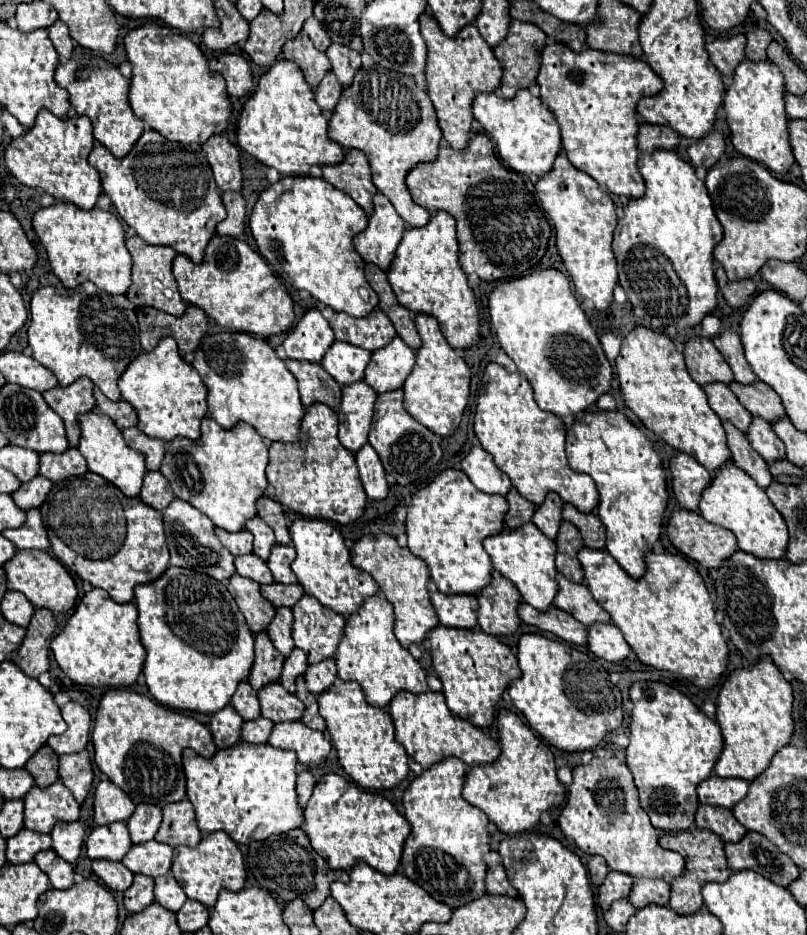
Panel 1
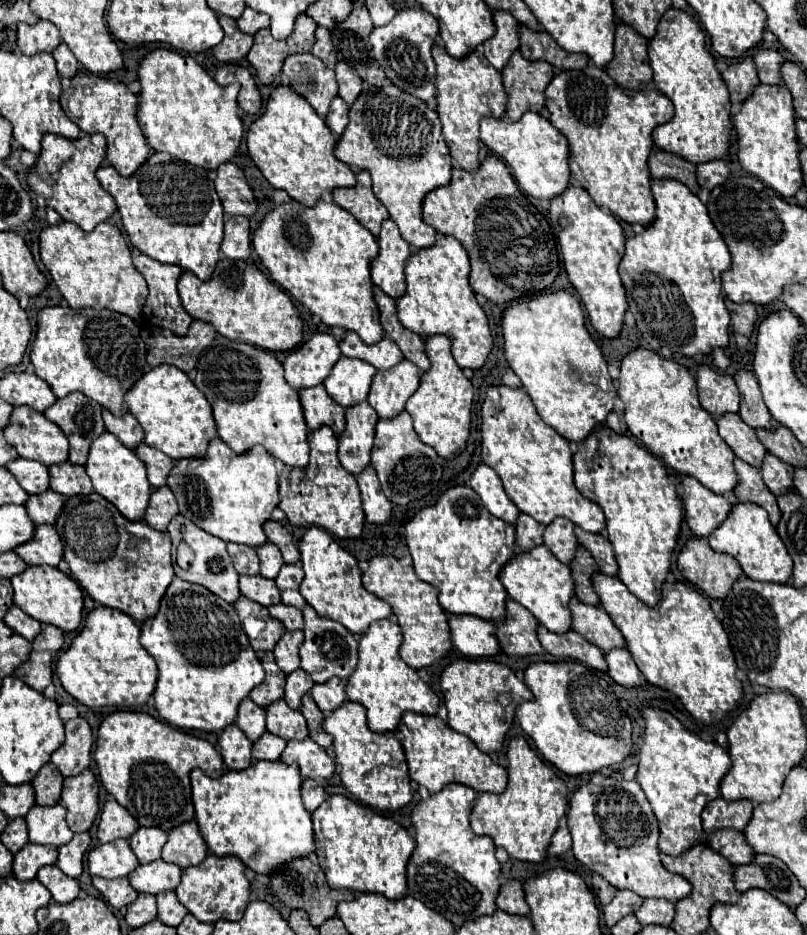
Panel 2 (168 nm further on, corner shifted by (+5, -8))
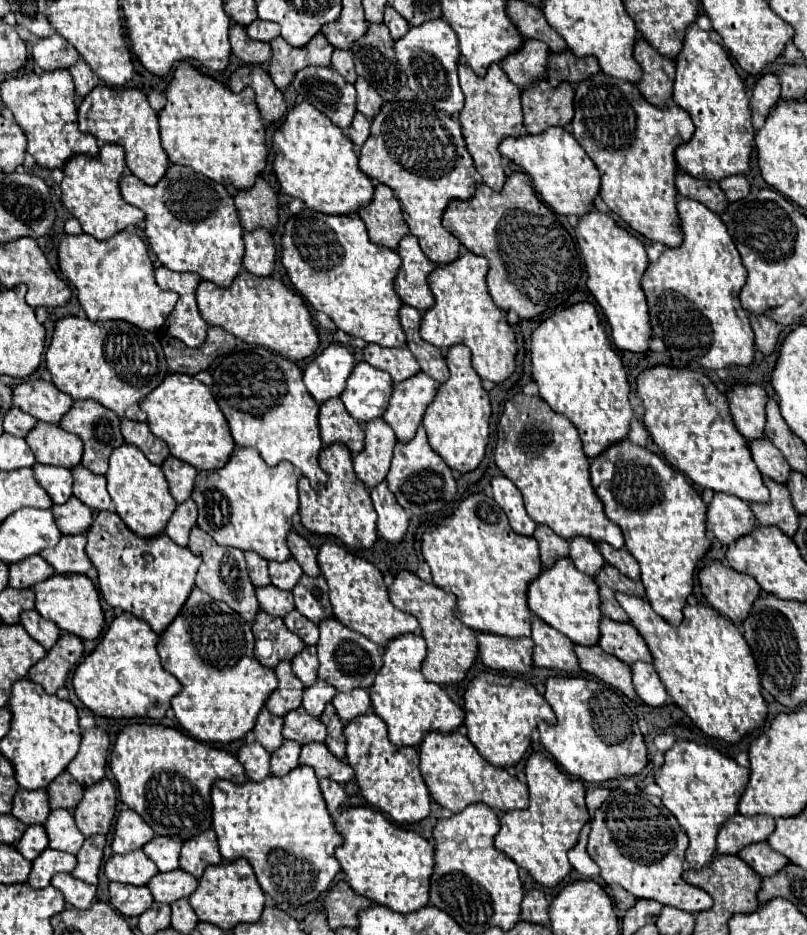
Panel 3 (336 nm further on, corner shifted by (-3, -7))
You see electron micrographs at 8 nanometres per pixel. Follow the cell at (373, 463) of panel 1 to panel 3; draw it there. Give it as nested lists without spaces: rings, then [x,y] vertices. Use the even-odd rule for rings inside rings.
[[[379,482],[371,488],[373,506],[377,510],[377,532],[389,542],[399,542],[403,534],[407,532],[409,516],[401,506],[397,506],[397,500],[393,498],[393,492],[389,490],[387,482]]]

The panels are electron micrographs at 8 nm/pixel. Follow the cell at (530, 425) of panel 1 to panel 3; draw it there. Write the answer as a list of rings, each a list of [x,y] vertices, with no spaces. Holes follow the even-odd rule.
[[[515,394],[505,402],[495,446],[497,468],[515,482],[523,494],[527,514],[537,524],[549,526],[563,538],[585,536],[623,548],[623,534],[611,522],[589,480],[589,458],[583,454],[577,428],[545,404],[539,396]]]

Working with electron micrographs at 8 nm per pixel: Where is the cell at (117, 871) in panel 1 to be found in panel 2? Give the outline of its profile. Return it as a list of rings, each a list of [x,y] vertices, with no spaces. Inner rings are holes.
[[[93,877],[93,885],[95,889],[103,895],[103,899],[113,907],[113,909],[121,909],[127,907],[129,903],[133,903],[137,899],[137,891],[131,887],[129,879],[101,879],[101,877]]]

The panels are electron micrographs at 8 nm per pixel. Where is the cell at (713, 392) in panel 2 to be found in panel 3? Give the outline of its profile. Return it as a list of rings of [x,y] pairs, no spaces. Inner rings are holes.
[[[737,384],[727,392],[733,424],[745,438],[761,438],[765,426],[767,394],[759,384]]]

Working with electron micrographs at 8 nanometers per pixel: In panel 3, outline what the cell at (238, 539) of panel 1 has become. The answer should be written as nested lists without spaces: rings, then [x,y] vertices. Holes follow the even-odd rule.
[[[245,552],[245,560],[247,560],[249,578],[251,578],[251,582],[255,586],[267,586],[267,584],[271,584],[265,558],[261,558],[259,554],[253,554],[253,552]]]

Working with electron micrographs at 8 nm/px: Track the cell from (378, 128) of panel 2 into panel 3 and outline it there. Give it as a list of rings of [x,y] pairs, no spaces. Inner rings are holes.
[[[413,100],[413,102],[385,102],[381,110],[371,120],[371,134],[365,140],[365,144],[359,150],[359,168],[373,180],[387,184],[399,204],[403,206],[403,218],[411,230],[411,234],[417,236],[419,246],[425,256],[429,256],[435,264],[447,264],[453,262],[459,256],[459,240],[453,238],[451,232],[447,232],[441,226],[441,216],[449,200],[453,198],[471,198],[475,192],[475,182],[479,180],[479,174],[473,166],[473,158],[469,156],[461,124],[453,120],[449,114],[435,110],[433,106]]]

